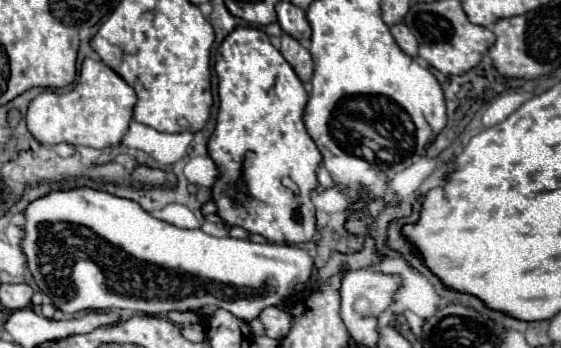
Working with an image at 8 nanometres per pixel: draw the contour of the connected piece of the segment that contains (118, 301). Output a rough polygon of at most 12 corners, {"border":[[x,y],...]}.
{"border":[[92,188],[32,202],[22,242],[64,314],[252,322],[302,248],[182,230]]}

